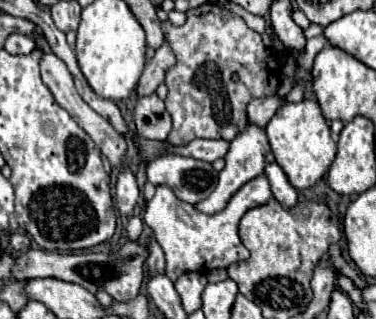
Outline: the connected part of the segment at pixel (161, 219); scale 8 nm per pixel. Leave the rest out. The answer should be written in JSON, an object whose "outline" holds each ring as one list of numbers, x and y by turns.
{"outline":[[258,175,244,183,238,193,230,197,226,207,214,215,206,215,196,207,190,207,190,203,180,201,178,197,174,197,172,189,156,187,156,195,146,203,143,220,152,231,158,233,158,243,166,255,166,275,176,281,182,273,188,271,204,273,218,267,226,269,236,261,248,259,248,249,238,237,238,221,248,209,264,205,268,199,272,199,272,191,264,175]]}

